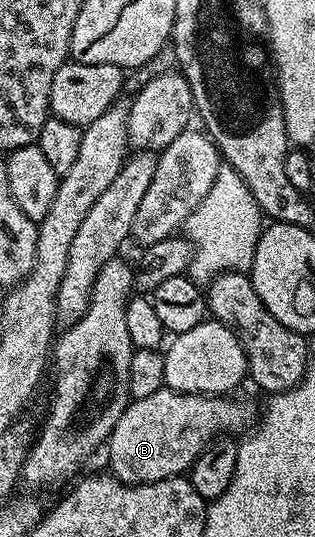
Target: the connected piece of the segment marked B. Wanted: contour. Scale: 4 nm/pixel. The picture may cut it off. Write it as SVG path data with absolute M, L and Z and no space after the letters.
M164 389L149 393L149 397L131 399L105 444L107 459L111 462L110 474L134 485L190 472L208 443L216 437L235 433L231 431L242 432L252 422L246 405L231 398L235 397L186 395Z

